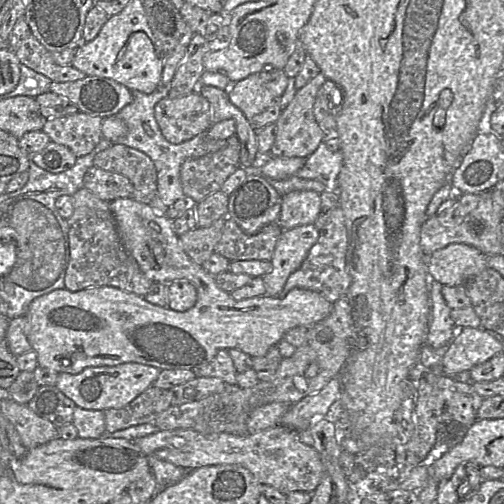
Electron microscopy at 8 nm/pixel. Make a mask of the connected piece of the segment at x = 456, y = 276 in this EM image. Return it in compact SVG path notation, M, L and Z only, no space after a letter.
M450 244L427 256L428 273L432 281L445 286L466 285L486 267L487 258L488 256L469 244Z

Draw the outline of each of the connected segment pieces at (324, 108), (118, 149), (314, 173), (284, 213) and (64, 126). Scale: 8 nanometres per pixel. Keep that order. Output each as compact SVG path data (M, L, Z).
M331 80L319 88L314 102L314 117L326 133L335 133L337 116L344 102L343 88Z
M121 143L111 144L99 152L94 166L124 175L133 184L130 199L150 204L157 195L157 170L151 158L140 150Z
M327 135L327 136L324 138L324 140L320 143L320 145L318 146L318 148L317 148L317 149L316 149L311 155L309 155L309 156L306 158L306 161L305 161L304 166L303 166L303 167L302 167L297 173L296 173L296 176L299 177L299 178L303 178L303 179L320 181L320 182L325 186L326 191L329 191L329 192L338 192L338 177L339 177L339 174L340 174L340 171L341 171L341 168L342 168L342 163L343 163L343 153L342 153L341 149L339 149L337 152L332 152L332 151L330 151L330 150L327 148L326 143L325 143L325 139L328 138L328 137L329 137L329 135Z
M292 191L282 196L277 224L282 230L314 224L321 212L320 194L314 191Z
M81 111L46 120L44 131L52 142L72 150L77 158L89 154L100 142L104 118Z

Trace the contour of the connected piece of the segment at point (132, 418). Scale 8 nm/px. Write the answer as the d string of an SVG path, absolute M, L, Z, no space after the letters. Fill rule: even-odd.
M154 386L147 388L126 406L104 410L106 432L113 433L131 426L153 423L172 406L173 398L171 389Z

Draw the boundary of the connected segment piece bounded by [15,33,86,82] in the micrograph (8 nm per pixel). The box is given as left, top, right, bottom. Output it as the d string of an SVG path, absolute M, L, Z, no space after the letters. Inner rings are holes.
M33 35L24 37L15 51L20 63L35 72L48 77L53 82L71 82L85 78L86 74L72 65L59 65Z

